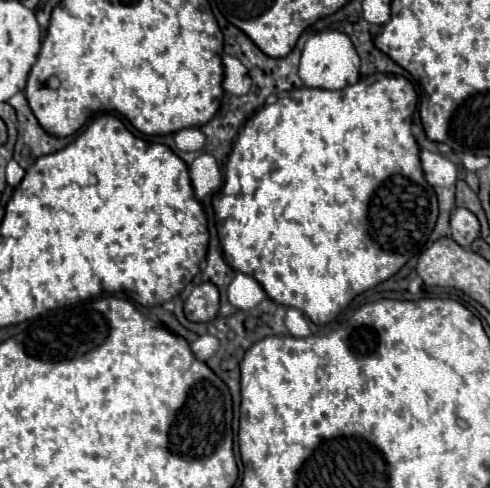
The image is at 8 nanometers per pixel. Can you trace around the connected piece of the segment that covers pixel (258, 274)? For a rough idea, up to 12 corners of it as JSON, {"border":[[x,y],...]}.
{"border":[[409,79],[299,87],[213,195],[227,263],[315,325],[437,221]]}

